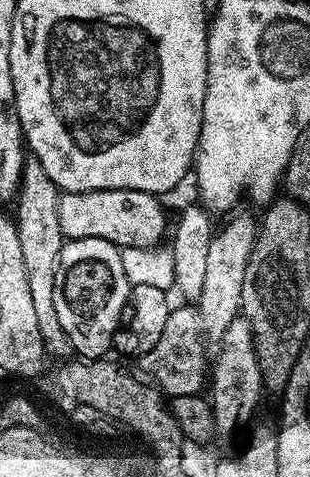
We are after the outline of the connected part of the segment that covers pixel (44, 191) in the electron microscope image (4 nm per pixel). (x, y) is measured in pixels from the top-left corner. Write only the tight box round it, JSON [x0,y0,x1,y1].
[17,159,72,357]

